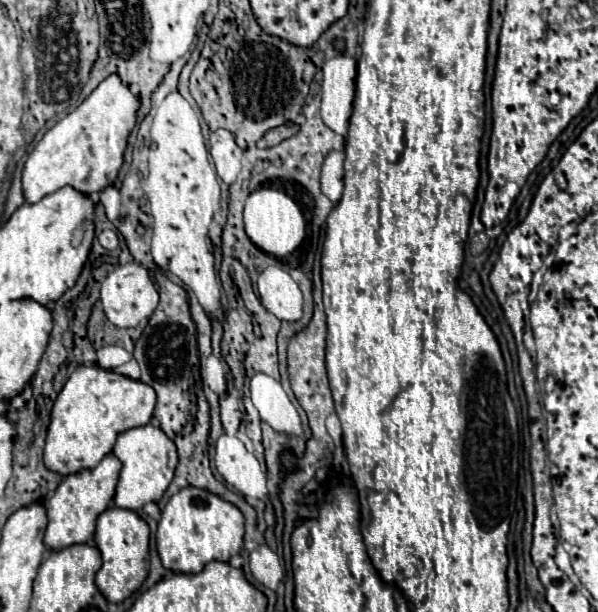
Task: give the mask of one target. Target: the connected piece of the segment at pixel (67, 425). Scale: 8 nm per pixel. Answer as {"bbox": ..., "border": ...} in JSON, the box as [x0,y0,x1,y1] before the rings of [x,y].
{"bbox":[44,365,156,475],"border":[[[80,365],[66,381],[52,409],[46,435],[44,463],[48,469],[70,475],[78,469],[92,469],[114,447],[118,433],[146,425],[152,419],[156,393],[150,385],[98,365]]]}

